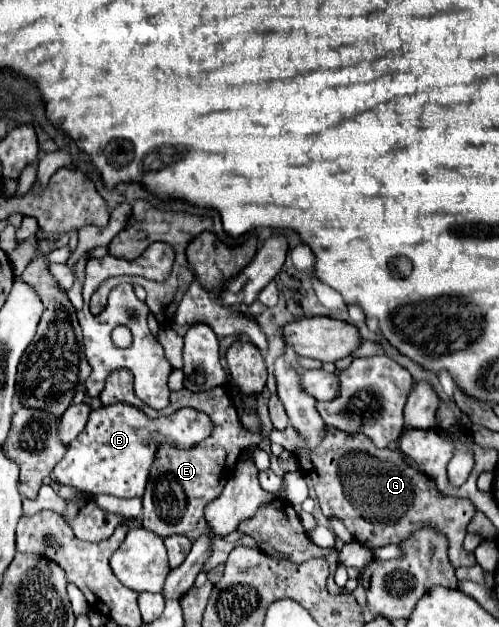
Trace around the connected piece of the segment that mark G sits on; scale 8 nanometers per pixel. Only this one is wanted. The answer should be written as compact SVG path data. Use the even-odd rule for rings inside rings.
M327 429L325 439L321 441L321 445L313 451L313 453L305 453L301 451L297 459L299 459L299 468L304 476L308 477L313 473L313 477L308 477L313 481L315 493L317 493L317 501L321 505L321 511L327 519L337 517L343 521L343 525L347 527L347 531L369 551L377 549L377 547L385 547L389 543L401 543L407 537L411 537L415 531L423 529L423 527L433 527L435 531L443 533L449 541L449 561L453 567L471 567L475 565L475 555L473 553L465 553L463 549L463 539L467 535L467 525L475 515L475 505L469 499L455 499L455 497L441 497L435 489L433 483L423 477L421 473L417 473L417 469L413 469L411 465L407 465L401 457L401 453L397 449L379 449L375 447L365 435L357 433L357 435L349 435L343 431L333 431Z

